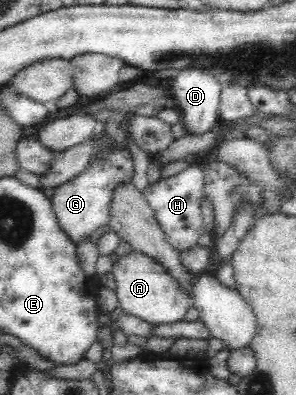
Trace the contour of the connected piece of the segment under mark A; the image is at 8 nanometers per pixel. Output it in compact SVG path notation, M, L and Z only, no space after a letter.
M134 249L116 259L111 273L115 277L120 309L150 324L171 324L182 320L184 314L193 306L188 291L181 289L168 270L154 258Z

